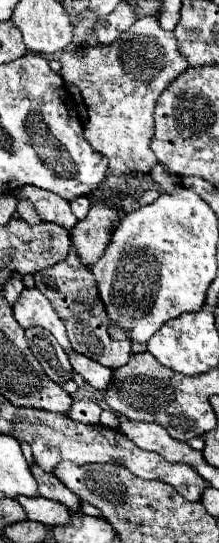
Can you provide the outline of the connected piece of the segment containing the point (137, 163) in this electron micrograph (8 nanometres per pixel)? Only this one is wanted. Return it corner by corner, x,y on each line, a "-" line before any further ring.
145,16
137,18
131,30
123,32
111,46
89,46
87,56
81,60
75,52
65,52
59,60
59,74
65,84
75,84
89,108
85,140
109,158
109,172
115,176
149,172
157,164
149,148
157,98
167,84
187,68
187,60
179,54
173,32
163,32
155,18

